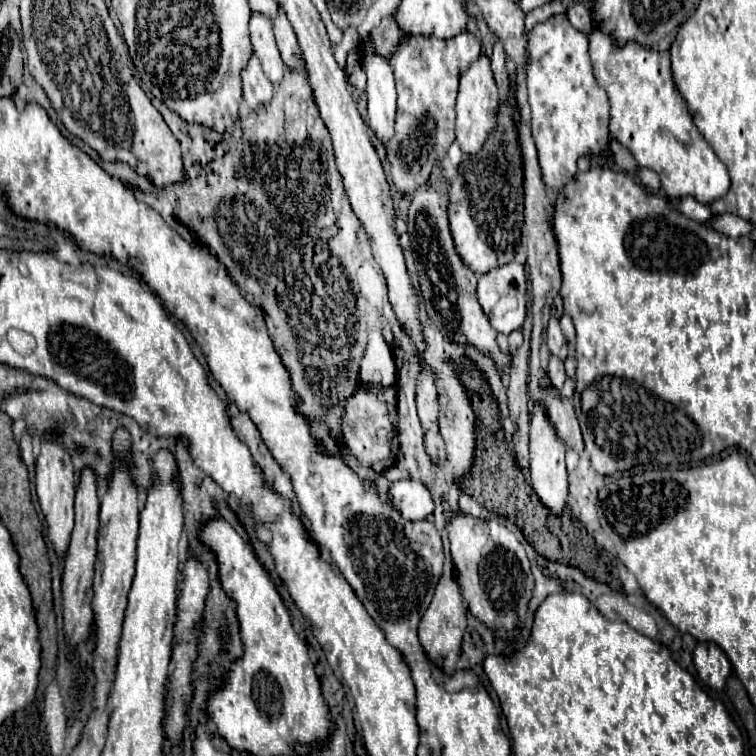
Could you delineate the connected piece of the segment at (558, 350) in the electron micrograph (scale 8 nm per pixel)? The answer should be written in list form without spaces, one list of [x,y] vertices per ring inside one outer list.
[[[554,316],[548,322],[546,343],[551,355],[558,356],[560,360],[566,358],[568,342],[566,342],[566,336],[564,336],[564,332],[560,328],[558,318],[554,318]]]

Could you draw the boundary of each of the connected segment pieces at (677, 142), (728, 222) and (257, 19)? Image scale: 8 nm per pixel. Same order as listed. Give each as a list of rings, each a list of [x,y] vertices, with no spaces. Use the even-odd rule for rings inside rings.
[[[594,30],[588,36],[588,40],[590,40],[590,58],[594,66],[594,78],[606,90],[610,100],[610,136],[616,138],[622,146],[626,146],[632,152],[638,166],[650,168],[660,176],[662,190],[666,192],[668,198],[692,196],[700,204],[708,204],[724,196],[730,188],[728,170],[720,162],[720,158],[714,154],[710,144],[704,140],[704,136],[698,132],[698,128],[694,126],[688,104],[684,102],[684,96],[680,94],[672,78],[670,54],[648,50],[640,46],[638,42],[618,44],[610,34],[602,30]]]
[[[716,214],[716,218],[712,218],[710,226],[714,230],[720,230],[720,234],[728,234],[730,238],[746,236],[752,230],[750,222],[734,216],[734,214]]]
[[[254,12],[250,18],[250,34],[252,34],[252,50],[258,54],[268,80],[272,84],[278,84],[284,76],[284,62],[274,42],[272,20],[264,14]]]

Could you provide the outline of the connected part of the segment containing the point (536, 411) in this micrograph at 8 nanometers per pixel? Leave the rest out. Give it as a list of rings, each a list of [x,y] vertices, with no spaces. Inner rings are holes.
[[[534,402],[530,408],[530,484],[538,498],[554,512],[560,514],[566,504],[568,482],[566,482],[566,466],[564,466],[566,446],[558,438],[554,426],[548,422],[546,410],[540,402]]]

